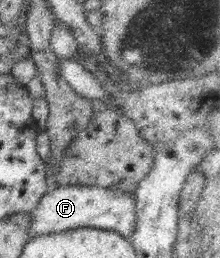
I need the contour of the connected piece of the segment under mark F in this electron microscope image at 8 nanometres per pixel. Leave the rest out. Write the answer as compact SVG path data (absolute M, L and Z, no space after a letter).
M96 186L52 187L42 196L32 216L29 230L31 239L38 235L86 227L114 231L129 239L136 228L135 194Z

